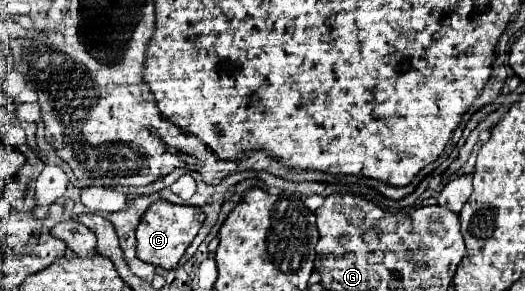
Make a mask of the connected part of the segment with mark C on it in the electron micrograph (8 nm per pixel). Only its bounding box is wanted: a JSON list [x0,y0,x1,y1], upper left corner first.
[136,199,204,269]

